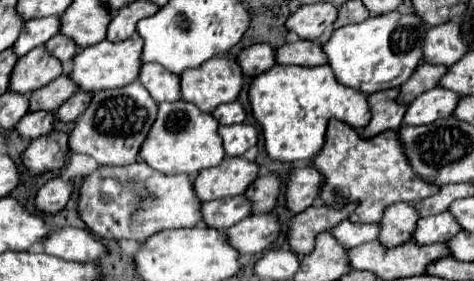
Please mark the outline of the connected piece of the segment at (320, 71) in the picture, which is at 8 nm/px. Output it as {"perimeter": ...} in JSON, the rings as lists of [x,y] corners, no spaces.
{"perimeter":[[[275,65],[251,81],[249,103],[253,117],[263,129],[265,151],[269,159],[283,163],[313,159],[313,155],[317,155],[323,145],[327,121],[331,117],[347,123],[357,131],[363,129],[371,117],[367,97],[351,87],[337,83],[329,65]]]}

